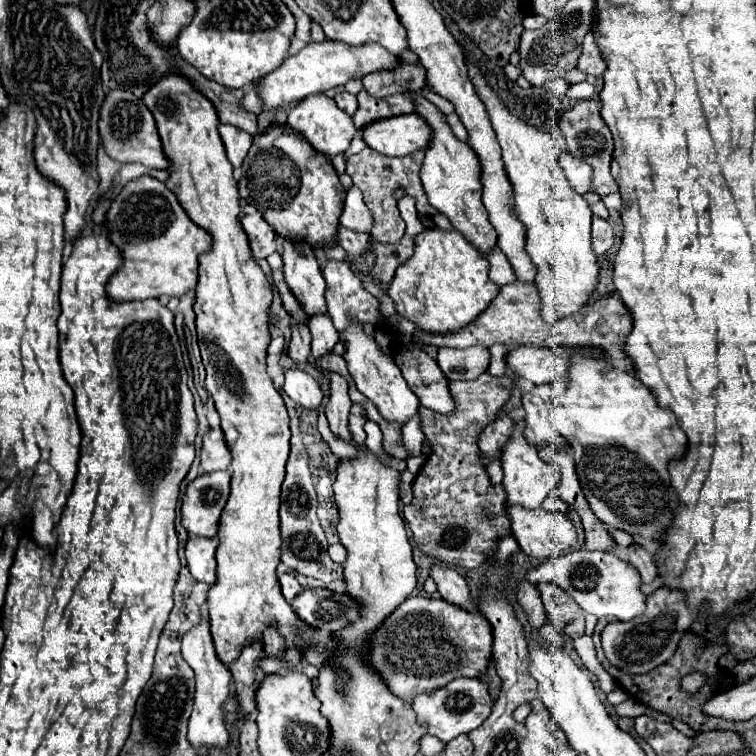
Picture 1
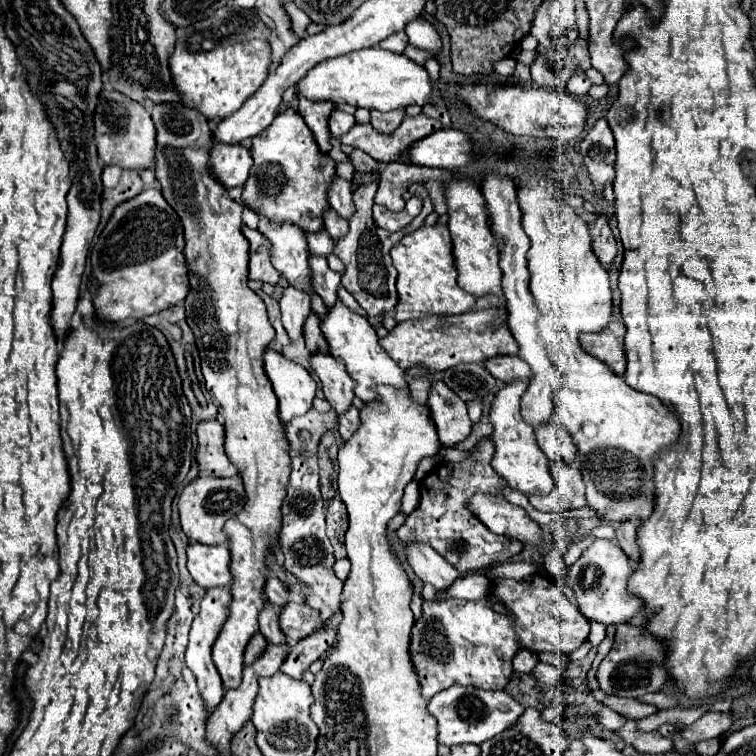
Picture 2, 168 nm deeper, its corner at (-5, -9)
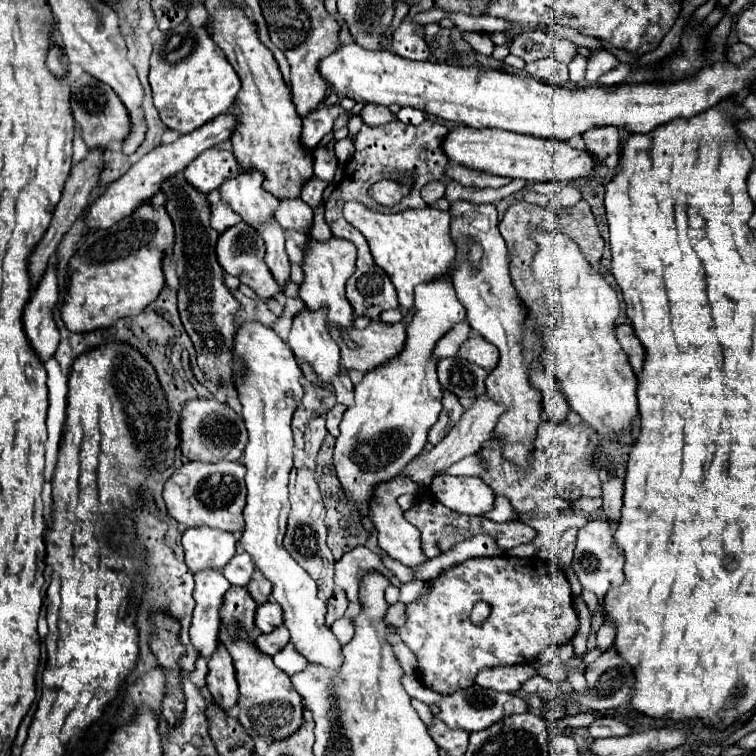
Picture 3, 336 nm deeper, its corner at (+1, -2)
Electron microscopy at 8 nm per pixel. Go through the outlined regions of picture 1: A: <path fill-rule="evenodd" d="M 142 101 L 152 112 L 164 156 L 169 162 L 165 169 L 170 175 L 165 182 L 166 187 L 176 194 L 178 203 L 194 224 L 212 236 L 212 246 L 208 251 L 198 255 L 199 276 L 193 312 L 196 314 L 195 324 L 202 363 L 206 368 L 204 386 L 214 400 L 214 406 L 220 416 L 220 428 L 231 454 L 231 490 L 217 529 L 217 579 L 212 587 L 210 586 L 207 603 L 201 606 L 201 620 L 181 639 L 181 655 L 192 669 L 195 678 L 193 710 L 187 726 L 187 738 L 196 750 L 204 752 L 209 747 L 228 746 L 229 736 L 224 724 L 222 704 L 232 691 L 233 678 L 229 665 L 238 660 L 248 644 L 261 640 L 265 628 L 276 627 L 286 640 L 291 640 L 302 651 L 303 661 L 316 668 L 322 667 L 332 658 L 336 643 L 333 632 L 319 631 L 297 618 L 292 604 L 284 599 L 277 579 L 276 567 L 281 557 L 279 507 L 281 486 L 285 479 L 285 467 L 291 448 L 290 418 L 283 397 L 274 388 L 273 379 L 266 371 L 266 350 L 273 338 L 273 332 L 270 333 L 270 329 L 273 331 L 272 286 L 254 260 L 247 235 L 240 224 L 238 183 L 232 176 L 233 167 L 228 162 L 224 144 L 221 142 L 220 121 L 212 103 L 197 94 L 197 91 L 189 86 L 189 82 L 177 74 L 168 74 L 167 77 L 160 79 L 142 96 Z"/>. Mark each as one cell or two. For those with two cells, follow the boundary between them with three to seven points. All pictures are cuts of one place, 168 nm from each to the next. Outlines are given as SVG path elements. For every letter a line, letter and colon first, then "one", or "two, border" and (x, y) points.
A: two, border (206, 603), (208, 607), (209, 631), (215, 654), (221, 662), (228, 666)

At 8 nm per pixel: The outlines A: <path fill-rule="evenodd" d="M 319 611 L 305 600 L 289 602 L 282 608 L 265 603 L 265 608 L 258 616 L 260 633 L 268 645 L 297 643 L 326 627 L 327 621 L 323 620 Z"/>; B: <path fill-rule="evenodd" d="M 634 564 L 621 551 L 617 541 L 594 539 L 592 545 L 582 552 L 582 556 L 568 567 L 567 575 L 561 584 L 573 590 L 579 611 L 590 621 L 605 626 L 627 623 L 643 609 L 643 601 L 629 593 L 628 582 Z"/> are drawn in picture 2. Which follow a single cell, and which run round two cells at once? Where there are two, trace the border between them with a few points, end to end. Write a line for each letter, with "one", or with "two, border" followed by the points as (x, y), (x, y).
A: two, border (281, 608), (277, 619), (280, 630), (289, 643)
B: one

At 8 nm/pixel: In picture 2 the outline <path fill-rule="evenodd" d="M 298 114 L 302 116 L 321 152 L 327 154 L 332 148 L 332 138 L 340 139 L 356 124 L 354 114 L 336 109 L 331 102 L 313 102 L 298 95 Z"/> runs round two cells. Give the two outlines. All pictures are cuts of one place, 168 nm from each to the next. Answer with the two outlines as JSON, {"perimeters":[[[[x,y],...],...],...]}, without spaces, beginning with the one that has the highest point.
{"perimeters":[[[[298,95],[298,114],[302,116],[309,131],[313,134],[315,142],[321,152],[327,154],[332,148],[330,137],[329,117],[335,109],[331,102],[313,102]]],[[[335,108],[329,117],[330,137],[340,139],[342,134],[346,134],[354,124],[356,124],[356,116],[354,114]]]]}

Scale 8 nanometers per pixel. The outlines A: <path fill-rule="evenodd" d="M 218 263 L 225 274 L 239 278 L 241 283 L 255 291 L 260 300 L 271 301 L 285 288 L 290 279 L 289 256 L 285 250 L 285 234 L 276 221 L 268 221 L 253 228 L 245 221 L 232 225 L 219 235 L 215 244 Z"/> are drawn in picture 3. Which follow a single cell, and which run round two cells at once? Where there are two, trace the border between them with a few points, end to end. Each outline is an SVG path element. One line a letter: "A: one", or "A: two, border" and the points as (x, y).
A: two, border (256, 228), (265, 246), (264, 262), (273, 279), (282, 288)

